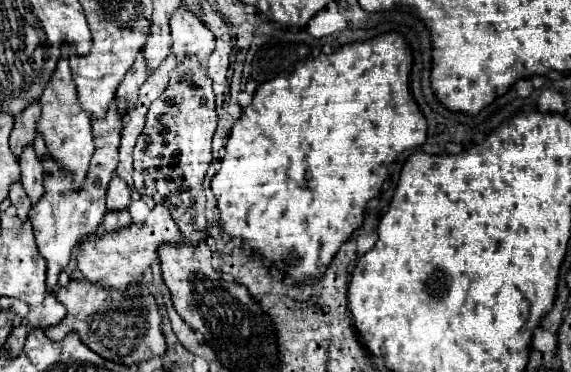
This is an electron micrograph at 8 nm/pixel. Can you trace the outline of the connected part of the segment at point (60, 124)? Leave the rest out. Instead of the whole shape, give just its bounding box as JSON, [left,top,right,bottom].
[38,46,94,186]

